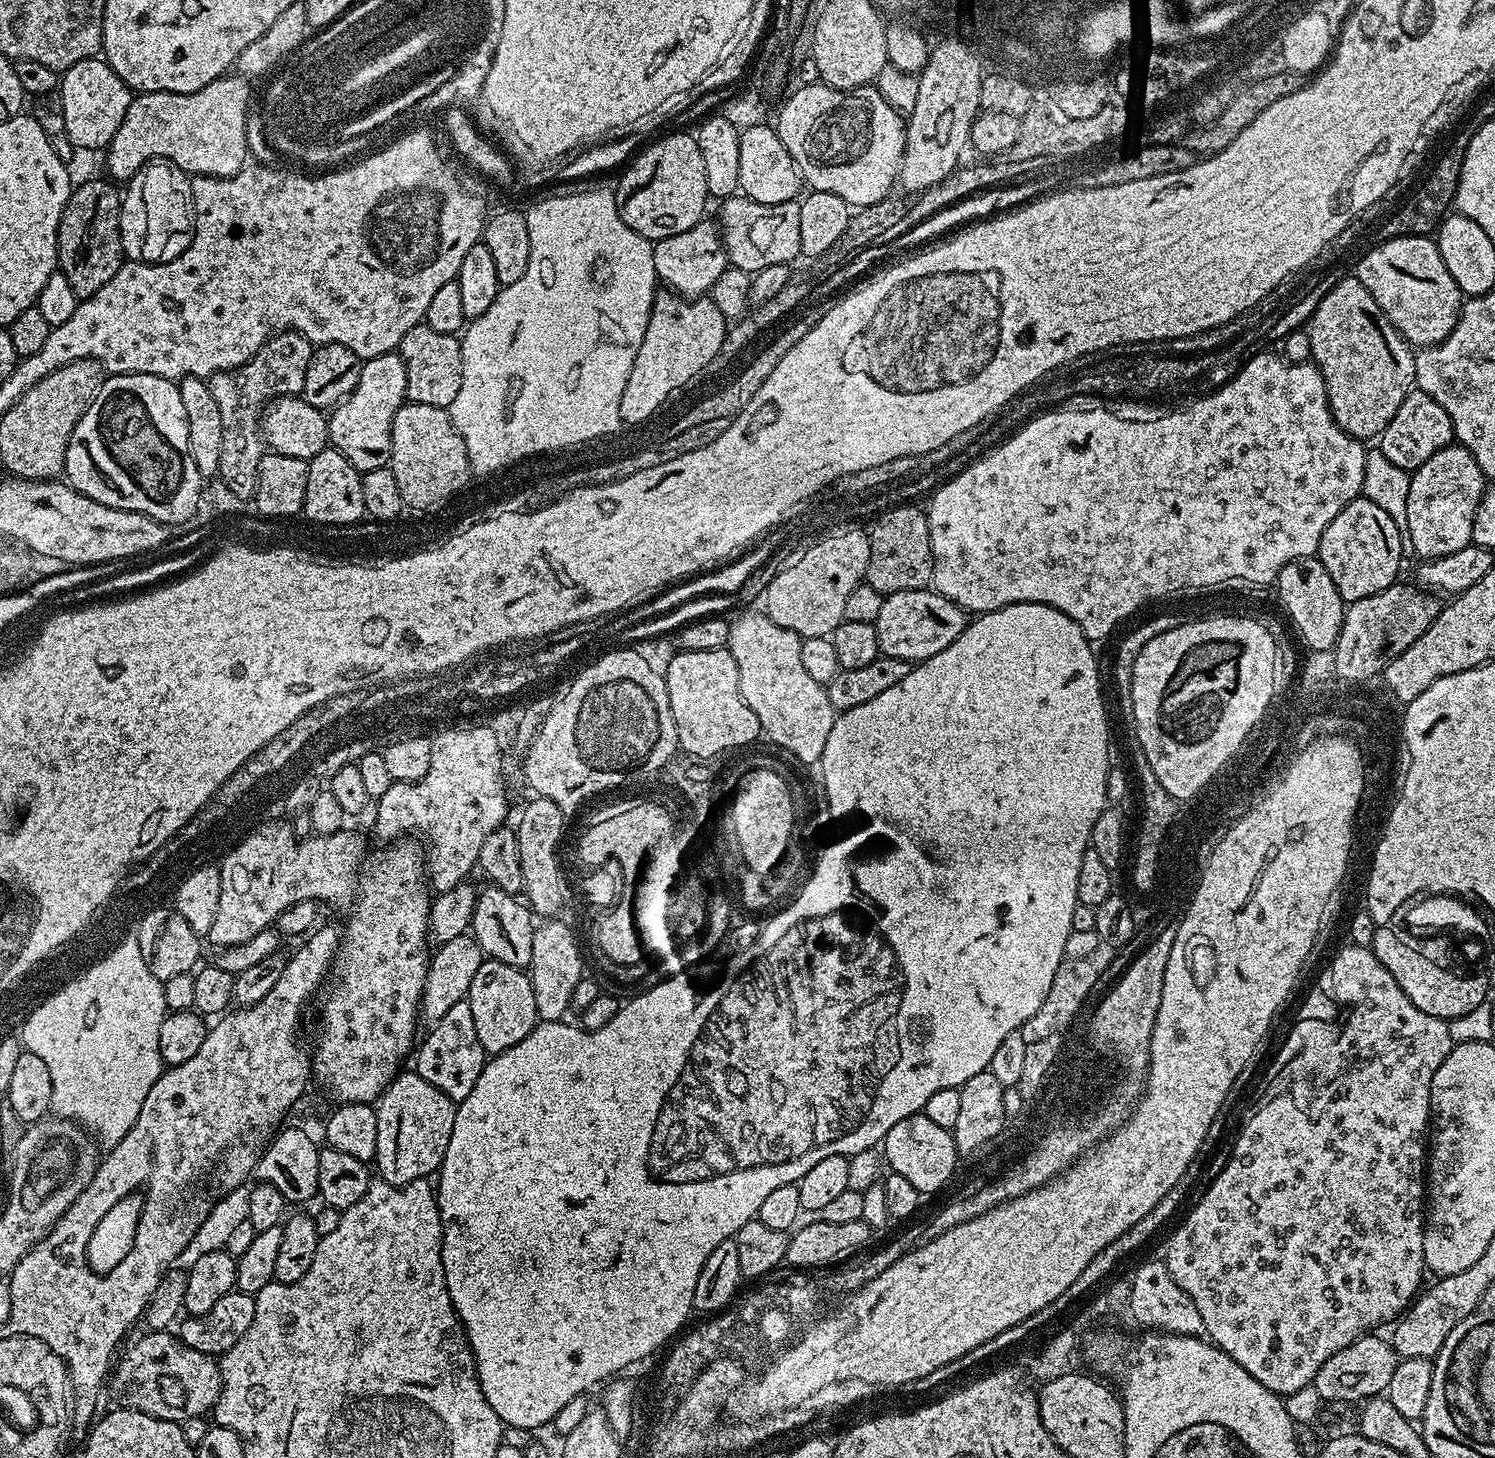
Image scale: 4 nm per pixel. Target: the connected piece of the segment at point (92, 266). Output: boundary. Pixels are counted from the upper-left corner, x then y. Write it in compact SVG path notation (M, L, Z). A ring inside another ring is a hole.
M97 178L85 185L73 187L62 210L56 231L58 268L66 274L74 294L80 300L90 298L118 274L125 254L120 241L120 206L122 192L115 183Z

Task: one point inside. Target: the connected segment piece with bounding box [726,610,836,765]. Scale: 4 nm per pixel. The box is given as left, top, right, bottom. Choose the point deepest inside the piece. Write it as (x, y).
(794, 711)

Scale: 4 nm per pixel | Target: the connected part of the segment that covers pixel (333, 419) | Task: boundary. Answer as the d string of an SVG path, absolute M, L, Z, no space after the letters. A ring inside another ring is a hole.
M399 351L363 361L358 386L328 416L328 438L360 473L389 467L394 414L406 403L406 368Z

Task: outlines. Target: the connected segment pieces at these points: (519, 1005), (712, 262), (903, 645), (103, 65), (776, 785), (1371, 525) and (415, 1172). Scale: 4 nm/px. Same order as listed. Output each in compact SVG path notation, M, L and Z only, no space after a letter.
M483 960L478 966L478 974L474 974L474 982L470 982L466 999L470 1014L474 1014L478 1042L482 1042L485 1053L505 1052L510 1046L518 1046L538 1023L531 975L523 968L506 966L506 962Z
M705 218L699 224L690 226L690 230L682 230L682 234L655 241L652 249L659 281L685 298L700 298L711 293L714 282L718 282L718 274L730 266L728 251L720 239L720 229L710 220Z
M931 587L918 590L898 590L884 597L882 610L878 610L876 633L881 653L890 658L902 658L909 662L919 662L946 650L962 634L970 622L964 609L950 598Z
M103 58L83 60L67 68L59 77L58 99L66 118L66 134L73 148L107 149L122 126L122 118L126 118L133 95L128 84L118 78L116 71Z
M768 768L745 771L732 793L731 807L738 846L750 870L759 874L774 870L786 854L791 834L798 824L786 782Z
M1365 498L1351 500L1338 518L1326 526L1320 539L1318 559L1326 566L1330 578L1334 578L1334 586L1338 586L1338 594L1345 602L1369 598L1397 583L1402 561L1400 537L1394 519Z
M404 1070L397 1074L388 1084L379 1100L375 1101L376 1117L378 1118L378 1150L374 1168L378 1171L379 1179L388 1184L401 1187L415 1180L422 1180L432 1175L439 1169L444 1160L446 1146L450 1146L450 1134L454 1130L454 1118L457 1105L438 1086L430 1086L426 1078L422 1078L415 1070Z

